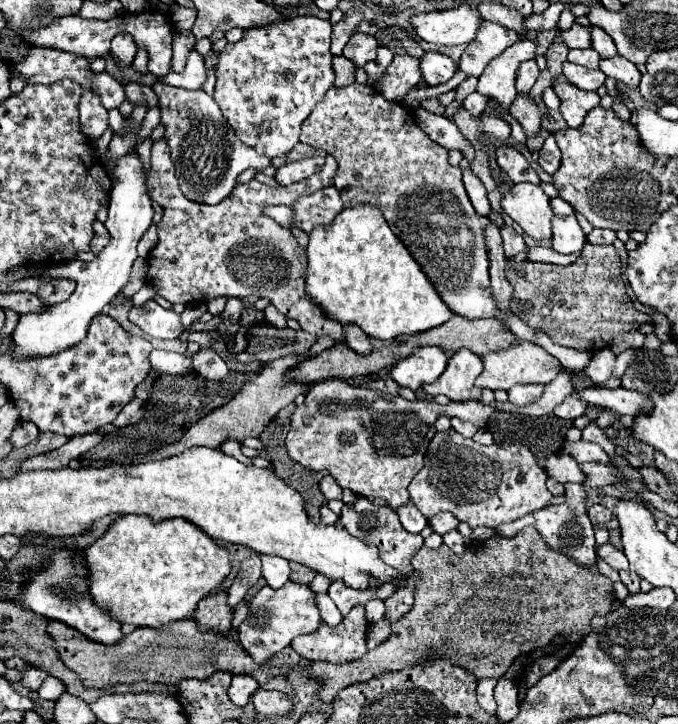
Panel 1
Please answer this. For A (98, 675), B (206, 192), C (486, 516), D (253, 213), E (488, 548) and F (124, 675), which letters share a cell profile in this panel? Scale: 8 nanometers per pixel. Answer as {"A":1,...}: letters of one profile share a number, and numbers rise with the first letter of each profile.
{"A":1,"B":2,"C":3,"D":4,"E":5,"F":1}

